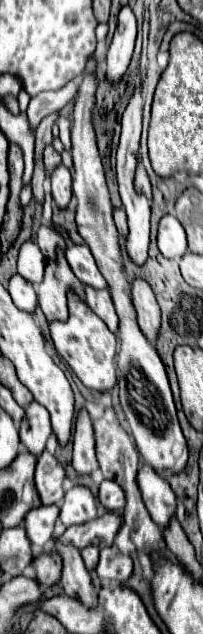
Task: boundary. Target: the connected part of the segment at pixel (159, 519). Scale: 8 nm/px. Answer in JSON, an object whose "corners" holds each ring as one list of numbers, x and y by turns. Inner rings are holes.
{"corners":[[143,465,137,471,137,485,143,497,143,503,151,519,159,527,167,527,169,519,175,515,175,493,169,483,151,467]]}

